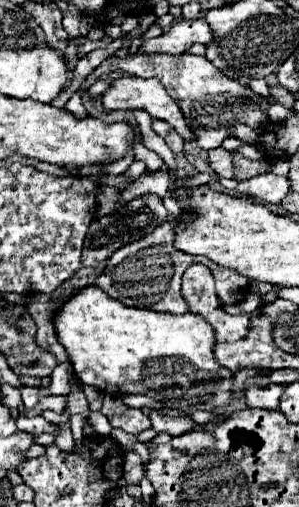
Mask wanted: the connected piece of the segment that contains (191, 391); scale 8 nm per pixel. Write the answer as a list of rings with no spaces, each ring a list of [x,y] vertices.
[[[88,285],[58,309],[58,313],[54,315],[54,329],[58,341],[68,353],[68,361],[72,363],[76,377],[84,385],[92,385],[110,395],[142,393],[160,401],[164,407],[182,411],[210,411],[230,403],[234,373],[218,369],[212,353],[214,333],[210,325],[202,321],[202,317],[194,317],[192,313],[168,315],[154,313],[150,309],[126,307],[116,299],[108,297],[102,289],[98,289],[98,285]]]

